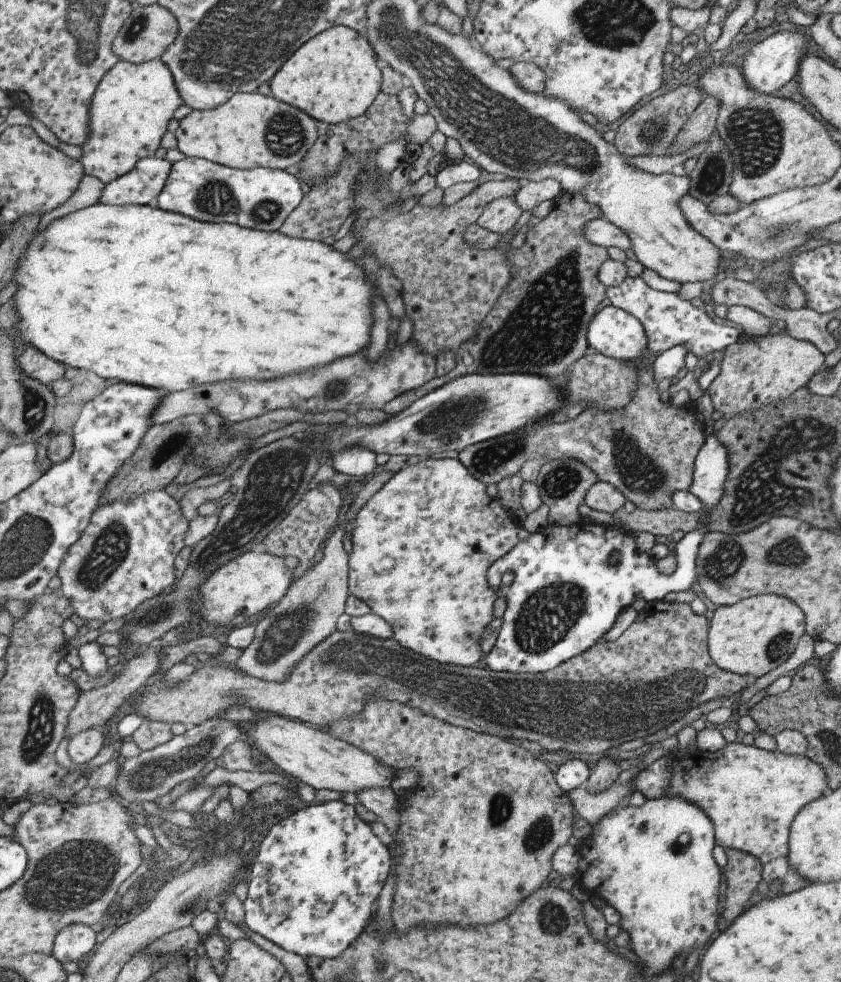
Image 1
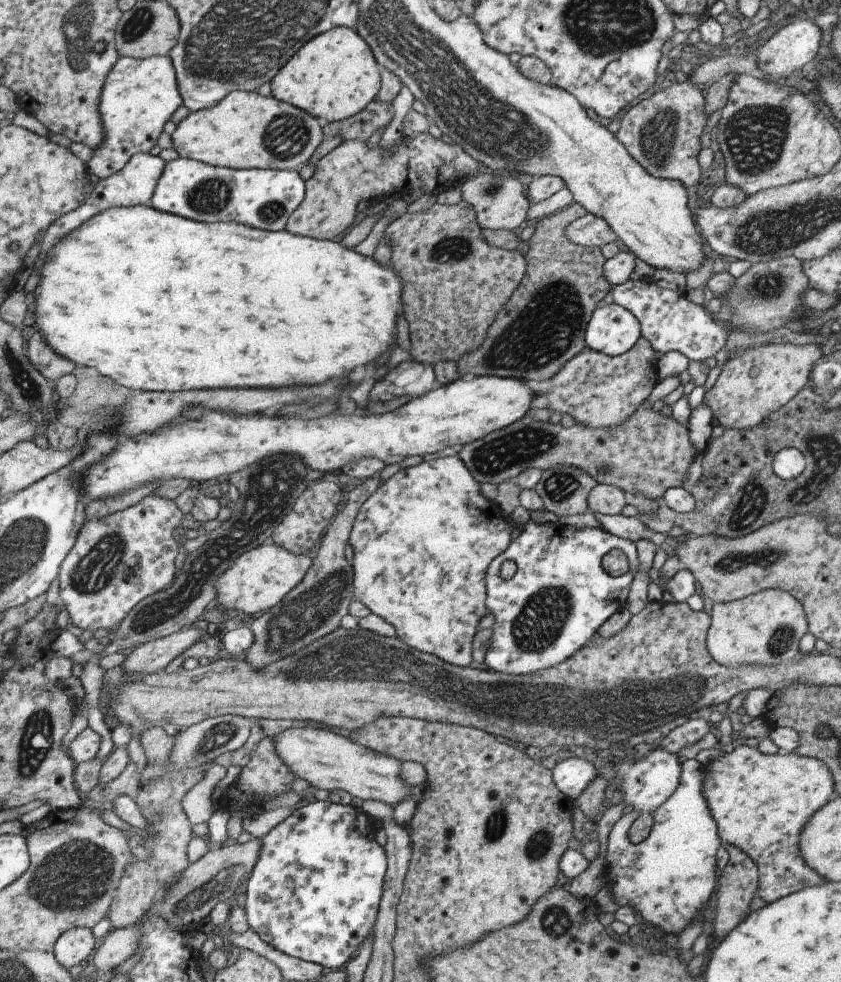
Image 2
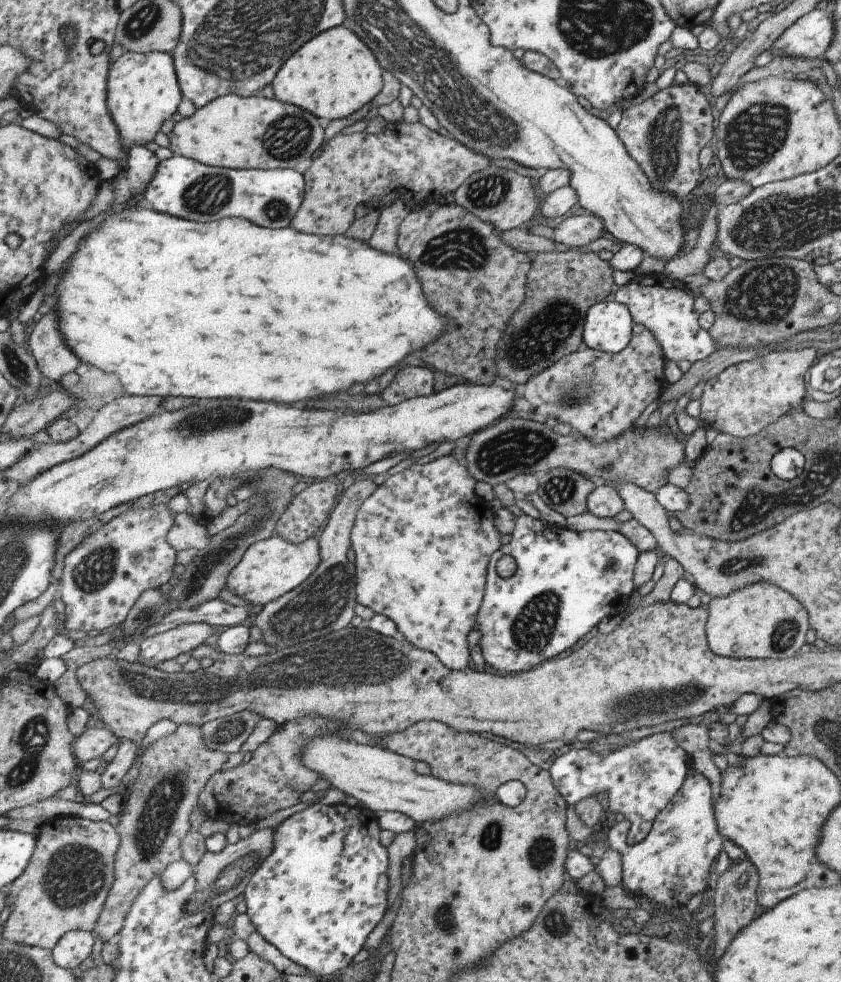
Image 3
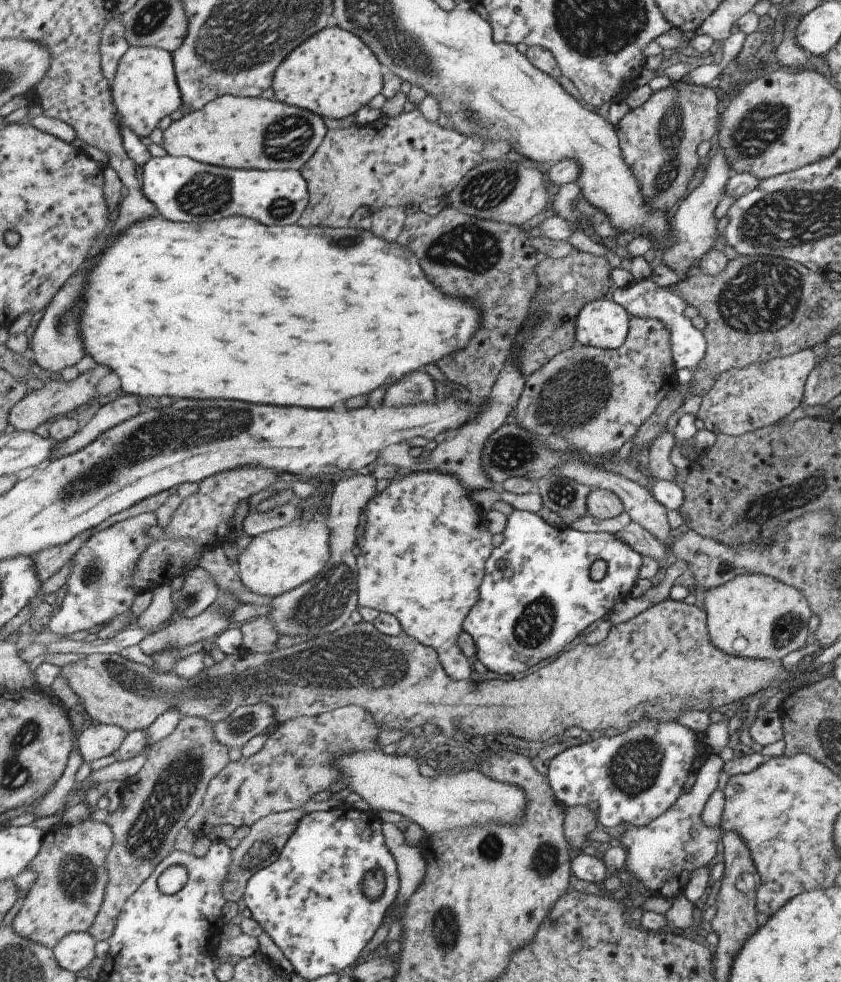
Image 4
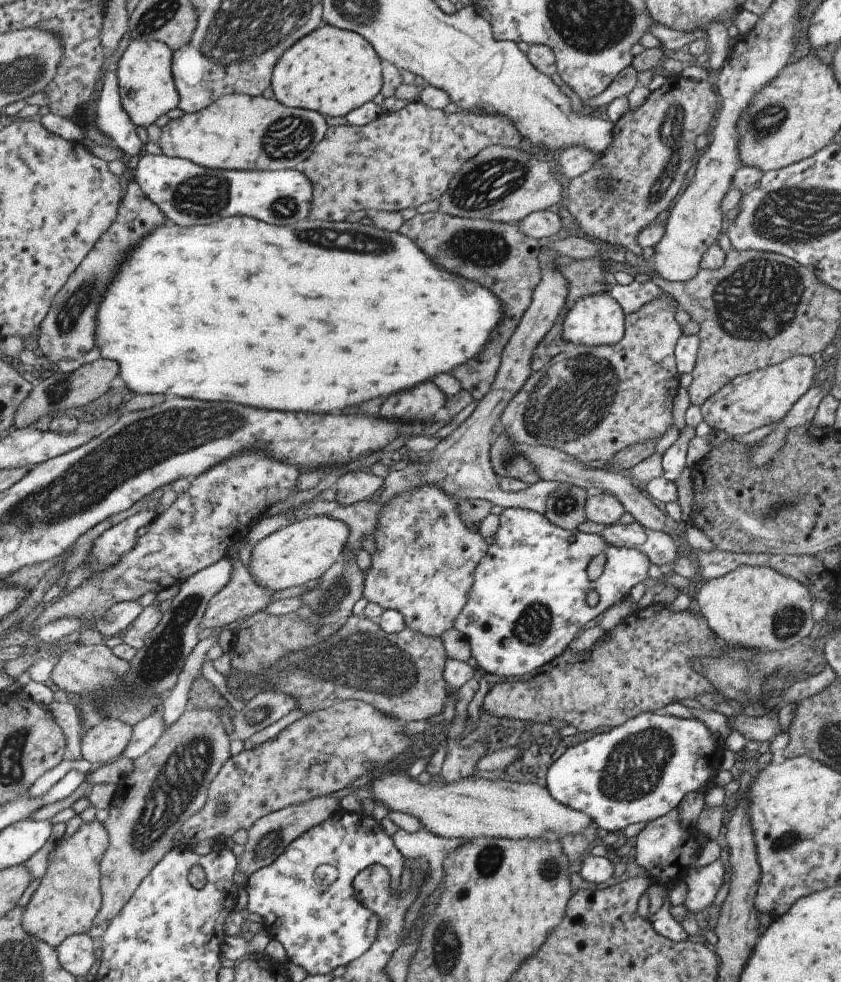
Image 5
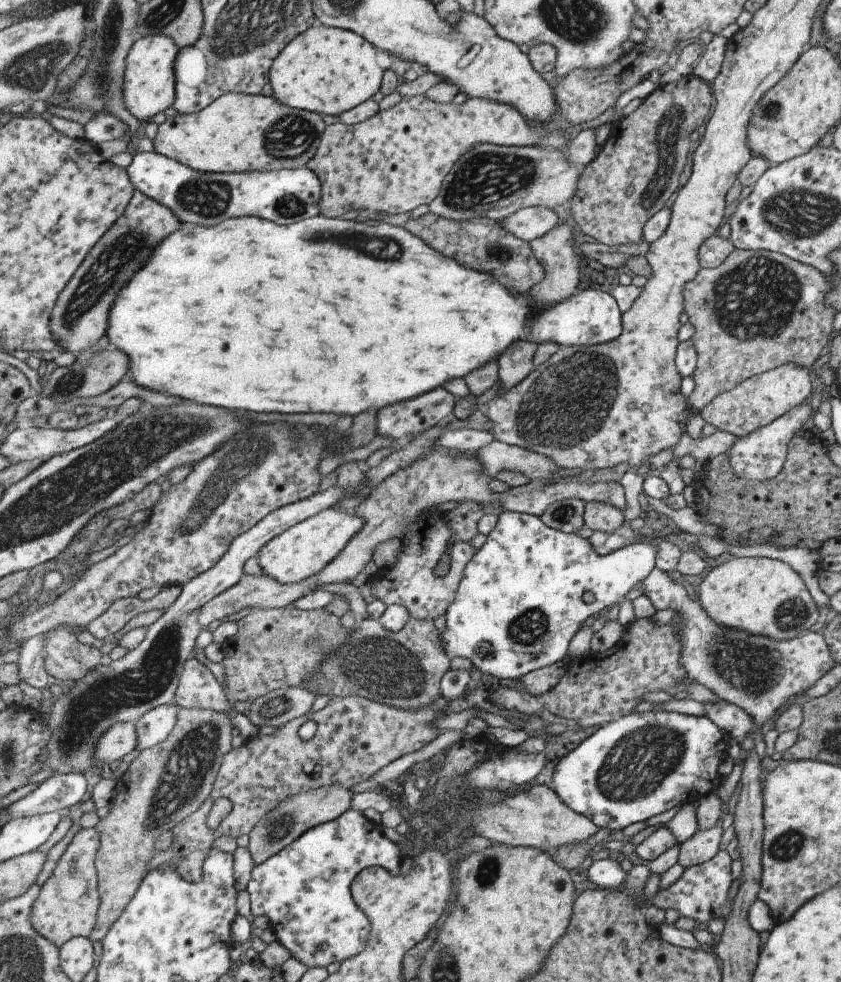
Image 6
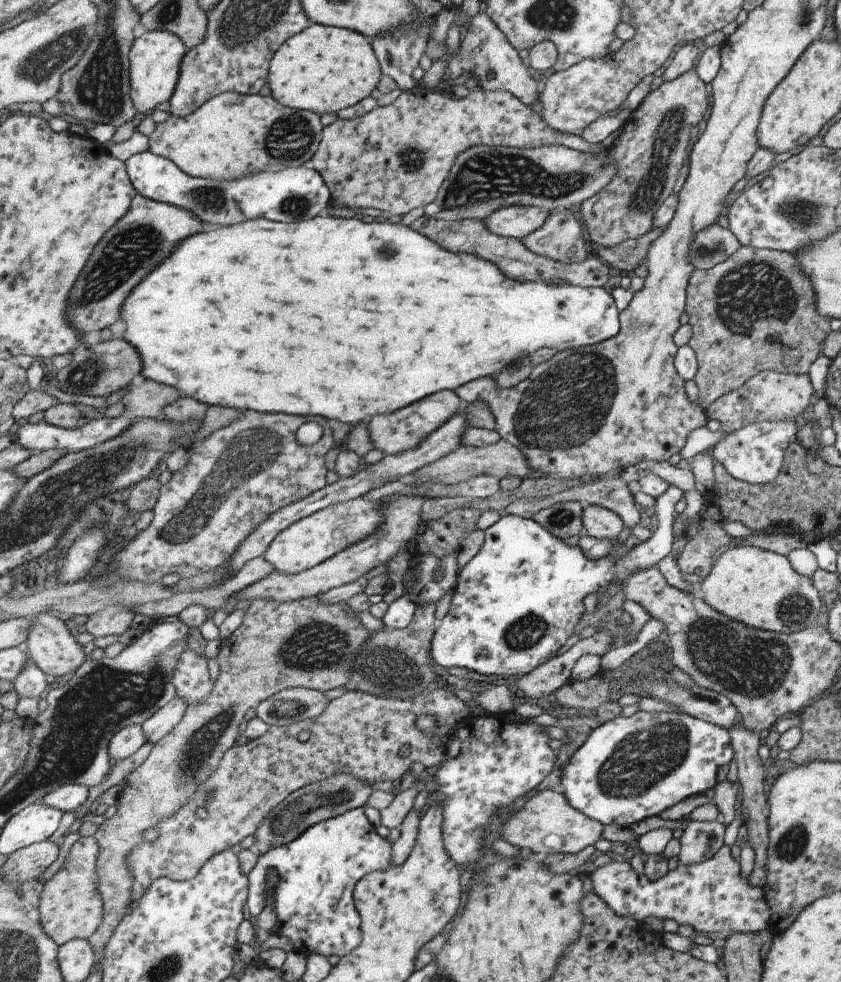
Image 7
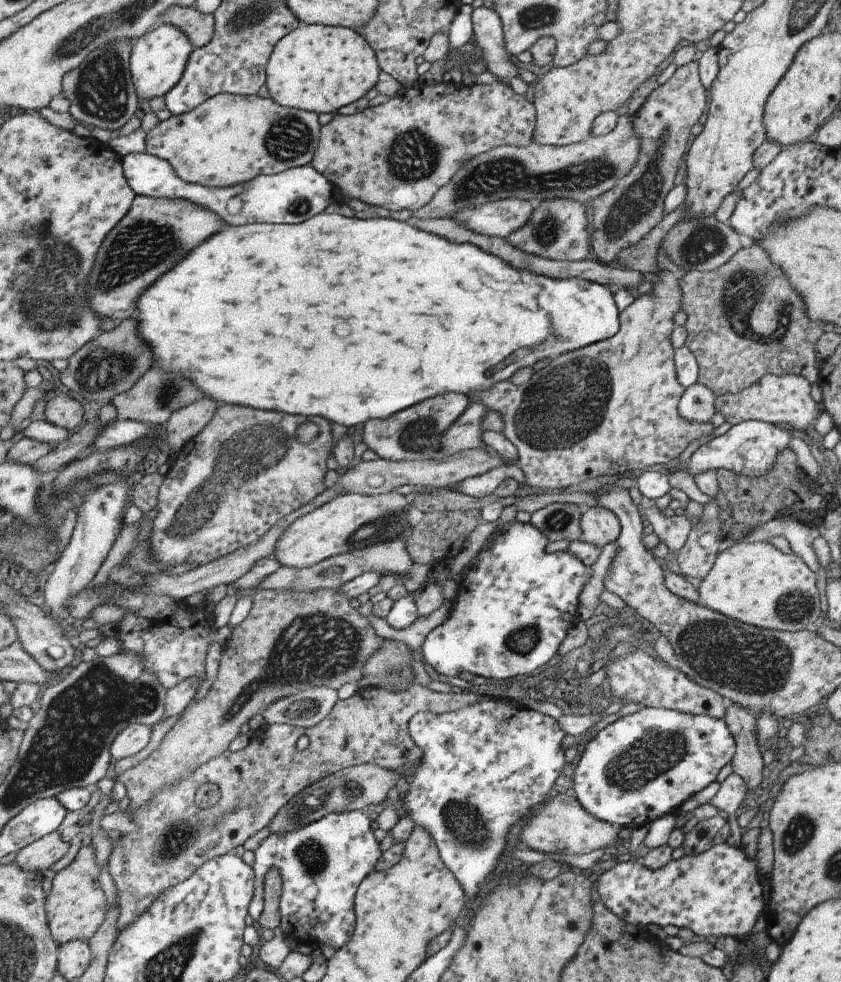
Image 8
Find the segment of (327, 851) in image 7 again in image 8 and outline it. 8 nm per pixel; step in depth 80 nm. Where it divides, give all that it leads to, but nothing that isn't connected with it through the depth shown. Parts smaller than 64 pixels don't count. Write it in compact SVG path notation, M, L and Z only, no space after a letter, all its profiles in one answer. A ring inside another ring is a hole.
M361 809L356 810L356 811L345 811L342 813L331 813L329 816L323 817L322 819L319 819L311 824L308 824L307 826L300 827L299 830L290 832L289 834L284 834L284 835L278 835L277 833L269 834L269 836L254 851L255 862L252 864L252 867L254 868L254 870L256 872L257 892L255 894L255 898L252 900L252 903L250 904L249 916L251 916L255 920L259 920L261 913L263 912L263 904L265 904L265 902L263 902L263 888L265 888L265 876L267 876L267 872L269 872L269 870L271 870L271 868L276 868L278 870L278 872L280 873L281 882L283 882L281 895L279 898L279 904L280 904L279 913L281 914L281 924L279 924L279 930L281 930L281 932L283 932L283 935L288 936L288 937L298 941L299 943L317 944L317 946L319 946L320 944L327 944L328 947L332 947L334 950L342 949L343 947L346 947L348 945L348 942L354 937L354 934L355 934L355 931L357 928L356 892L358 891L358 888L360 887L360 882L363 882L363 880L365 880L365 878L367 878L367 876L369 876L369 873L372 873L373 870L375 870L375 866L377 866L377 864L379 864L379 860L381 860L381 858L383 858L384 851L383 851L383 848L381 848L381 841L379 841L379 840L377 840L377 838L375 838L375 832L373 830L373 822L371 822L371 820L373 818L374 818L374 814L372 814L369 811L362 811Z

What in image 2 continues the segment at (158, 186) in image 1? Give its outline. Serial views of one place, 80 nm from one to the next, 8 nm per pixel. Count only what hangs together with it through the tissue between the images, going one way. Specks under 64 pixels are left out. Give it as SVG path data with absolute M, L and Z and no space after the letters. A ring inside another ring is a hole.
M139 153L130 160L130 163L123 171L118 172L107 180L99 181L99 184L96 184L93 194L89 196L77 210L60 216L60 218L47 229L41 246L39 259L35 262L32 270L39 272L41 266L45 264L44 256L46 252L50 251L50 248L54 244L57 244L64 236L67 236L68 232L79 228L81 224L86 223L89 219L92 219L93 216L98 215L100 212L105 212L108 208L132 207L147 204L147 202L153 198L160 178L164 175L166 166L167 163L163 158L152 156L150 153Z

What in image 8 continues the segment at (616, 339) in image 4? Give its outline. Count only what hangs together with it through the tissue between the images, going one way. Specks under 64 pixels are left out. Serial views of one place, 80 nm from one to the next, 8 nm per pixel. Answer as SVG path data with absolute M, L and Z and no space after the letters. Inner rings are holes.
M321 214L305 224L247 224L225 226L217 236L207 239L192 250L188 258L166 272L149 292L144 292L137 303L137 316L143 340L152 348L154 366L165 373L183 375L201 389L205 397L219 404L241 404L265 410L283 410L289 414L323 416L331 422L349 428L365 424L371 418L389 418L397 412L415 406L427 398L445 392L473 394L487 391L521 367L531 367L541 358L553 358L584 346L604 341L618 331L618 308L610 288L581 279L553 279L517 269L503 258L485 252L469 243L457 243L427 232L421 232L412 221L399 222L391 218L357 219L339 214Z

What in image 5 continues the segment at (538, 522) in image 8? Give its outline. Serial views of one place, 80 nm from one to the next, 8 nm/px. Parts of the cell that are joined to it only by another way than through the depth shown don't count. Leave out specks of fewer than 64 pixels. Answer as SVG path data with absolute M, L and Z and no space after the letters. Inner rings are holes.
M559 483L546 496L542 515L562 529L573 530L577 524L586 520L584 502L587 496L588 490L584 488Z

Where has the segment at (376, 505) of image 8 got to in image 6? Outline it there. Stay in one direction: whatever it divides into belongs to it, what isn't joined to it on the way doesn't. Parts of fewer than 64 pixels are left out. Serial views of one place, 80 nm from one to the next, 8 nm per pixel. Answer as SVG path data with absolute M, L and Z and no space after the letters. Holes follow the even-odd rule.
M323 510L270 540L259 551L258 564L265 576L281 584L299 584L329 567L363 527L364 517L352 514L351 510Z

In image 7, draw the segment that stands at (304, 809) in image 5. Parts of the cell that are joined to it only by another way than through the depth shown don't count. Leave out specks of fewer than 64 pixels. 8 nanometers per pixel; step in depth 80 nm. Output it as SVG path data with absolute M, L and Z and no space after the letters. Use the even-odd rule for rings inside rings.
M339 775L331 779L322 780L296 790L289 795L279 806L276 806L260 824L254 838L256 842L253 849L258 856L264 855L272 848L282 847L296 838L299 838L308 828L315 826L318 822L338 817L347 811L364 807L367 799L374 790L366 783L371 781L360 781L352 775Z

